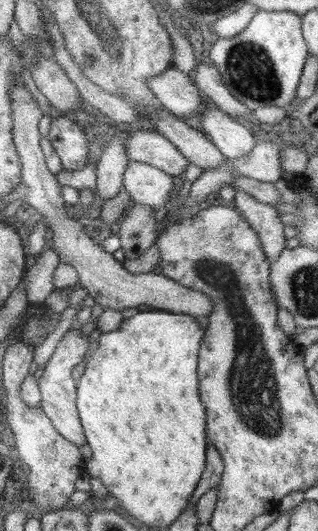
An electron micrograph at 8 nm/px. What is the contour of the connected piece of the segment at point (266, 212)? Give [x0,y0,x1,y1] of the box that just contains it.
[235,189,286,263]

